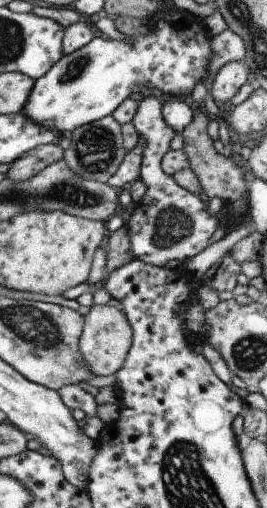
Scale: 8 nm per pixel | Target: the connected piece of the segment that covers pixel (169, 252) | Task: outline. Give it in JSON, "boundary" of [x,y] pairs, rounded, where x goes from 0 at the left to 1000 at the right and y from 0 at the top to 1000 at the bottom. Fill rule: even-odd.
{"boundary":[[[517,189],[517,220],[502,228],[498,244],[517,268],[539,276],[517,352],[547,368],[547,378],[509,398],[509,407],[472,443],[494,498],[524,516],[562,524],[603,526],[644,512],[689,518],[779,480],[779,470],[824,437],[764,411],[764,398],[749,398],[742,386],[667,366],[644,348],[622,346],[607,335],[603,317],[640,293],[637,276],[652,260],[614,244],[584,191]]]}

